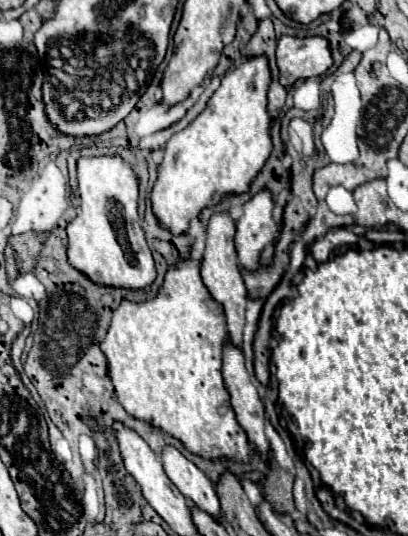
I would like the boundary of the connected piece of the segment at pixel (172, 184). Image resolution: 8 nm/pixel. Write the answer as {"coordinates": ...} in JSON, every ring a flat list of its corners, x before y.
{"coordinates":[[266,57,240,63,222,77,206,109,166,143,164,161,150,197,152,211,162,229,172,235,182,235,190,229,190,221,200,217,204,207,218,205,224,195,242,195,250,191,250,183,258,177,272,151,270,119,266,111,268,83,270,69]]}

